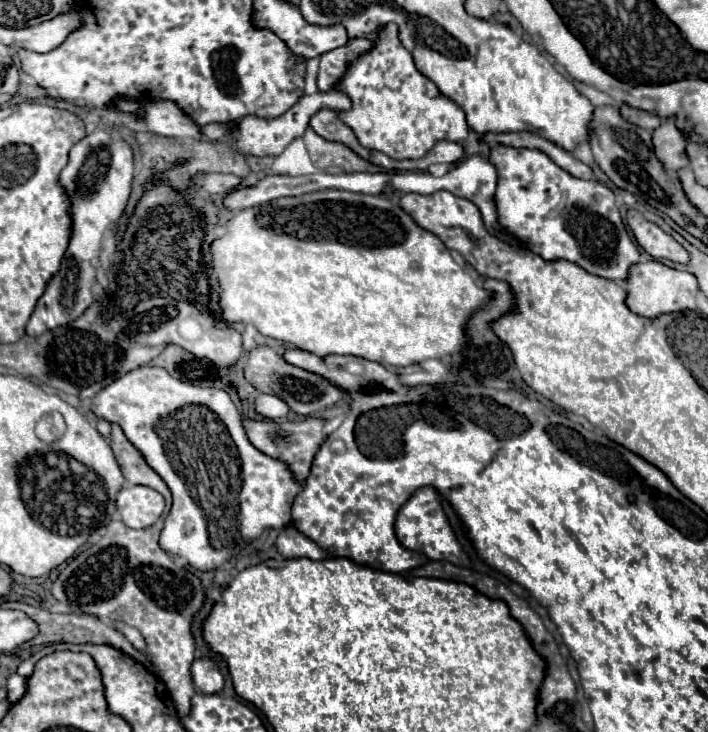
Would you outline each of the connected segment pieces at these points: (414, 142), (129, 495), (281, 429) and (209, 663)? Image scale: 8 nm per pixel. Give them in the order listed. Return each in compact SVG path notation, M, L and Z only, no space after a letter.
M395 24L379 30L375 46L349 64L339 90L347 92L353 108L339 118L355 132L365 148L379 150L395 160L423 158L439 140L461 142L469 134L463 110L439 94L437 86L413 64L411 54L397 38Z
M127 486L117 494L117 512L129 528L153 526L165 510L165 498L149 486Z
M253 418L243 420L243 428L247 432L249 442L257 450L261 450L263 454L287 462L289 468L295 472L295 476L299 480L305 480L309 476L313 458L327 438L323 434L323 426L325 426L325 420L321 420L321 418L305 418L305 420L299 420L299 422L291 422L291 420L253 420Z
M197 658L191 664L191 678L197 690L211 694L211 692L221 692L223 688L223 674L219 670L219 664L215 658Z

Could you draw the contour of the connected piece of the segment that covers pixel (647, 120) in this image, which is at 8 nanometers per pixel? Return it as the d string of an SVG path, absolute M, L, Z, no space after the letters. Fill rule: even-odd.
M621 104L619 112L621 112L621 116L623 116L627 122L631 122L631 124L635 124L635 126L641 126L641 128L645 128L645 130L655 130L655 128L661 124L661 118L659 118L659 116L655 116L655 114L651 114L651 112L643 112L643 110L629 108L629 106L625 106L625 104Z

